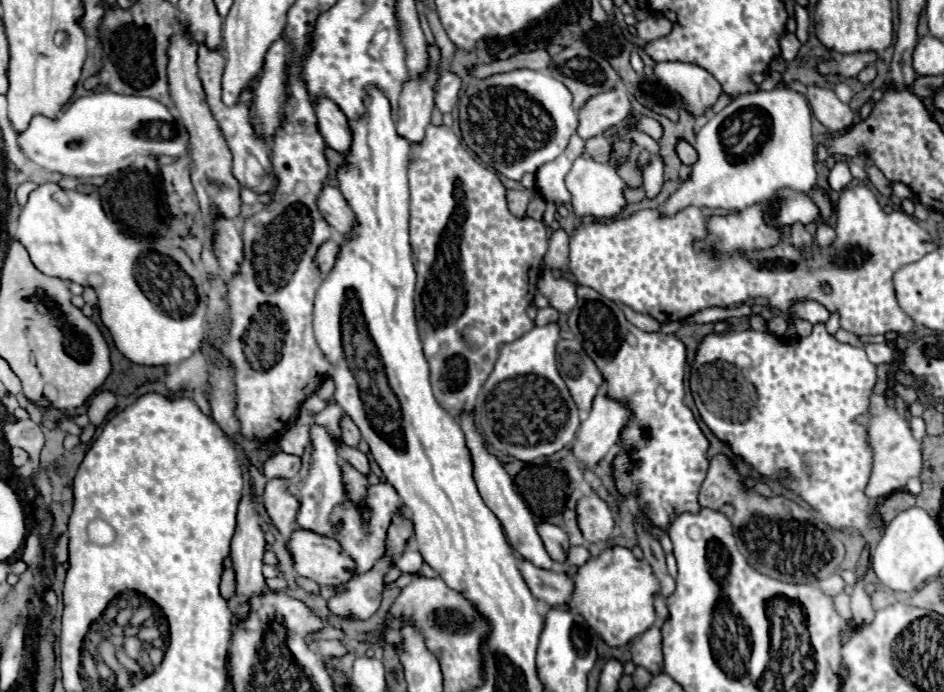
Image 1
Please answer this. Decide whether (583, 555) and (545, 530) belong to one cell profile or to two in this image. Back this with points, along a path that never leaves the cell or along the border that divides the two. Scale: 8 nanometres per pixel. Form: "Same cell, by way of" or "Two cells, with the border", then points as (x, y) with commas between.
Two cells, with the border (564, 566), (568, 549), (571, 546)

